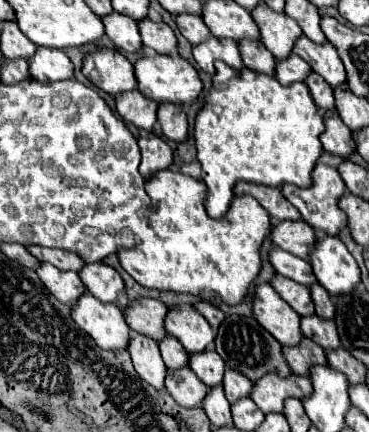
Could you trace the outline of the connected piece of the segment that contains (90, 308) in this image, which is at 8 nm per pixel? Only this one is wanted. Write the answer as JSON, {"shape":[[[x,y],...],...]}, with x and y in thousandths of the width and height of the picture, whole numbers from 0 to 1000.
{"shape":[[[230,678],[192,711],[192,738],[241,771],[274,808],[339,808],[350,799],[350,752],[312,701],[279,701]]]}

